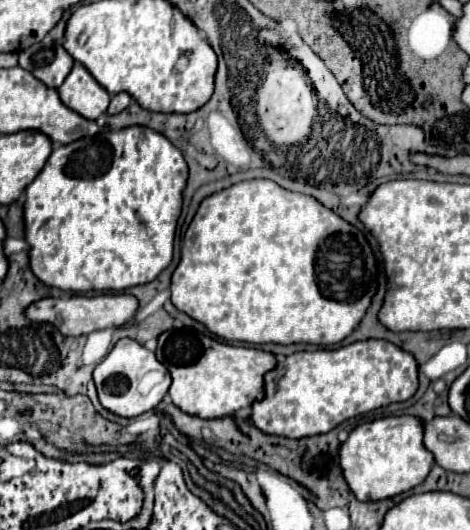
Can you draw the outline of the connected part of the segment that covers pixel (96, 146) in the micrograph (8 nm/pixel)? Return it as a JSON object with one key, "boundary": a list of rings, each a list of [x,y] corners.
{"boundary":[[[127,127],[127,129],[121,129],[121,131],[103,131],[95,137],[85,137],[85,139],[79,139],[79,141],[73,141],[69,145],[57,145],[53,149],[53,153],[49,155],[43,171],[35,177],[35,181],[25,189],[25,203],[23,203],[23,219],[25,219],[25,241],[29,245],[29,267],[33,271],[33,275],[37,275],[39,281],[43,281],[45,285],[49,287],[57,287],[57,289],[63,289],[63,291],[75,291],[75,293],[87,293],[87,291],[123,291],[123,289],[129,289],[129,287],[135,287],[135,285],[143,285],[143,283],[149,283],[153,281],[173,259],[173,239],[175,239],[175,227],[177,227],[177,217],[181,213],[181,193],[183,193],[183,187],[185,187],[185,181],[187,181],[187,163],[181,155],[179,149],[175,149],[161,133],[153,131],[153,129],[147,129],[147,127]]]}

